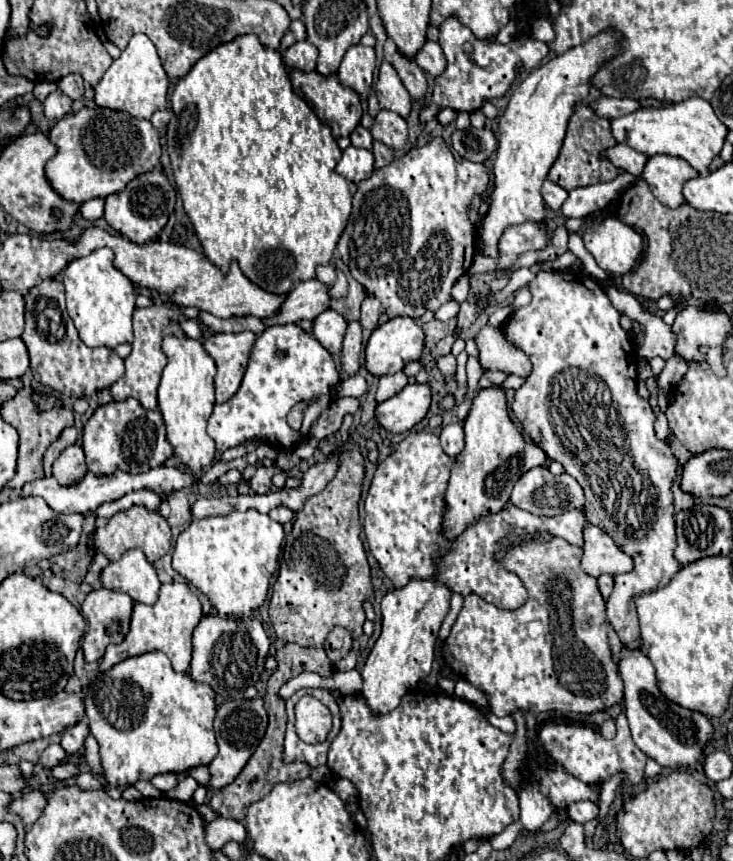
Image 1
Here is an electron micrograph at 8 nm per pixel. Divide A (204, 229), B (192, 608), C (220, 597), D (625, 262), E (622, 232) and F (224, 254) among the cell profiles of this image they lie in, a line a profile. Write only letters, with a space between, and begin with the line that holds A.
A F
B
C
D E

